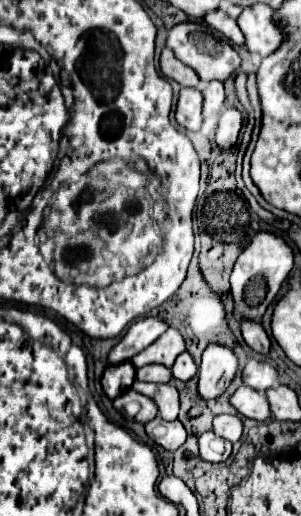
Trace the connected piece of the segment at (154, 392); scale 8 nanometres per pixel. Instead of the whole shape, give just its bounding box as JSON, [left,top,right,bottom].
[132,382,178,420]

